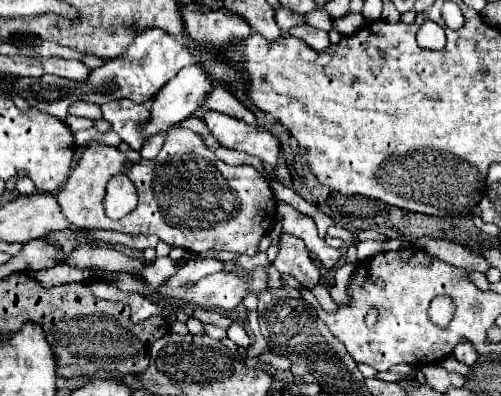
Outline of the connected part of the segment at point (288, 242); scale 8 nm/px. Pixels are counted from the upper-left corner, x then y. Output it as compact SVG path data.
M281 232L279 236L279 254L273 260L273 266L281 274L291 274L307 288L313 288L321 280L319 268L311 262L309 250L305 248L303 240L287 236L287 232Z

